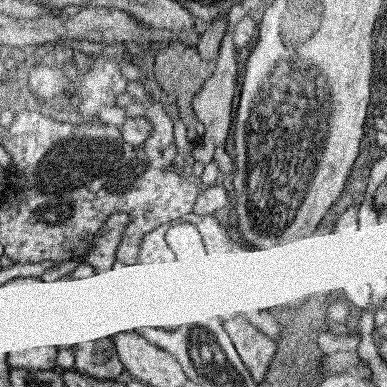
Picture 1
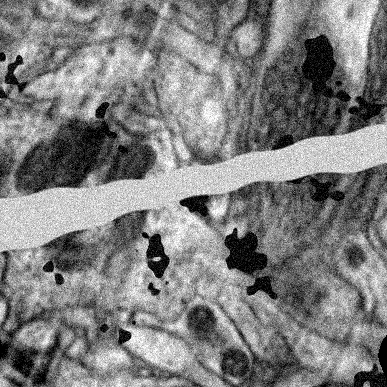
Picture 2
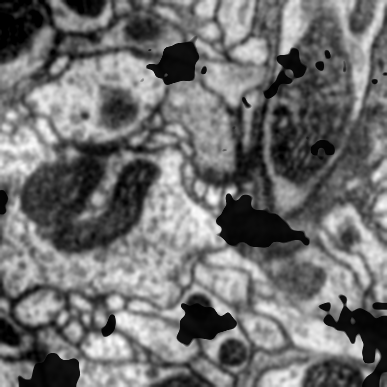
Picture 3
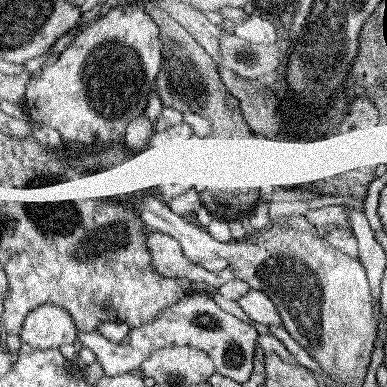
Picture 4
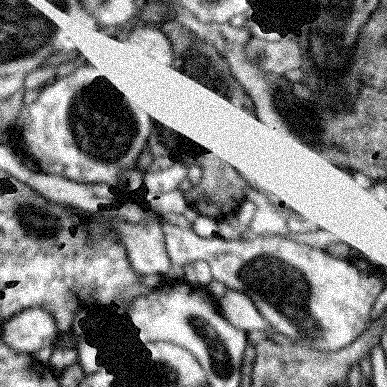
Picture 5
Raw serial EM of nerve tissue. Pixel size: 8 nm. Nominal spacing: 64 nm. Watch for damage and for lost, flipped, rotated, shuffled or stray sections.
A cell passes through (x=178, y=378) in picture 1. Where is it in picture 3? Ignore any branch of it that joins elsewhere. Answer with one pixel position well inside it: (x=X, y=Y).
(x=173, y=345)

